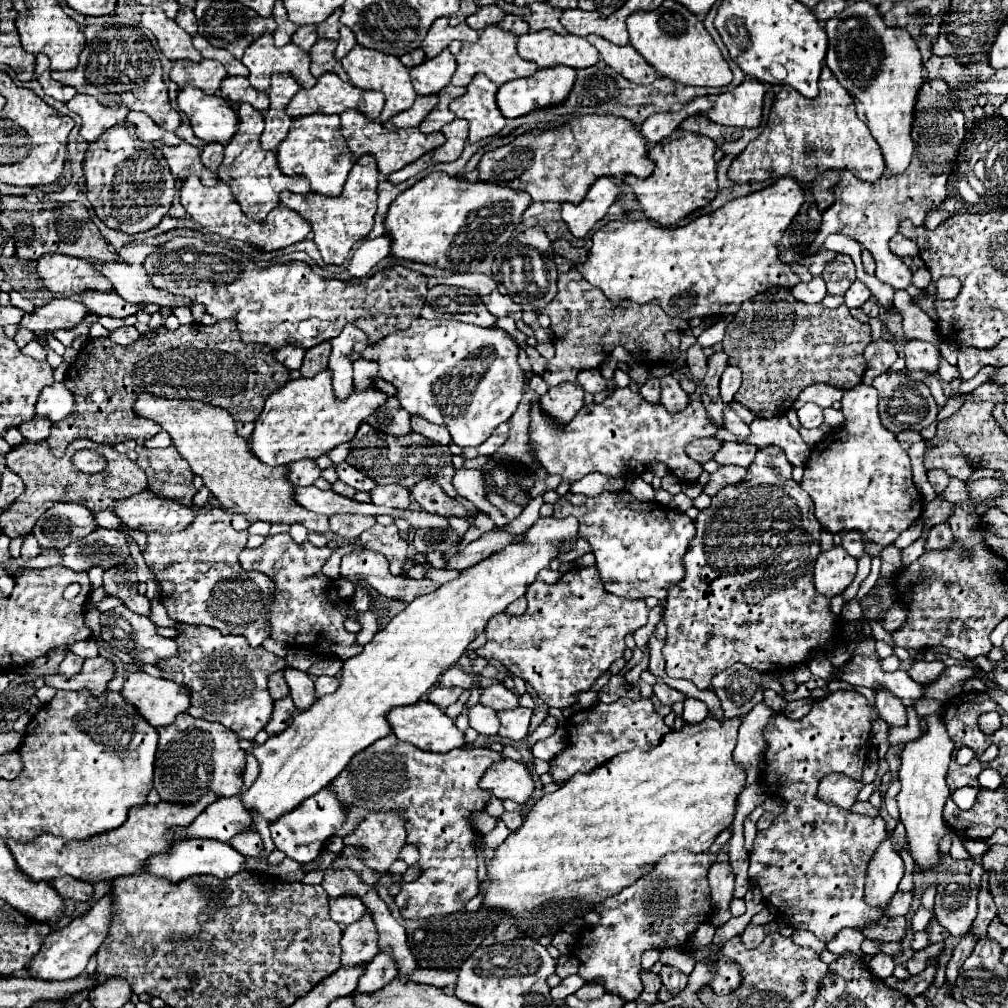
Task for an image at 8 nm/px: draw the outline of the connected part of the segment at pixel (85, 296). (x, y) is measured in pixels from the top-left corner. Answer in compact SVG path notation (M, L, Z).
M80 292L82 304L86 306L86 310L90 314L106 314L106 316L116 316L116 318L124 318L130 314L136 314L142 310L142 306L134 306L134 304L126 304L126 300L122 300L116 294L94 294L94 292Z

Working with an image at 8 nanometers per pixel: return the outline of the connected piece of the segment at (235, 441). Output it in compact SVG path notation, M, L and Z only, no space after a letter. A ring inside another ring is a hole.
M146 392L138 396L134 410L140 416L158 422L172 436L172 444L180 456L188 460L194 474L204 476L204 484L210 488L212 496L220 500L222 508L244 514L250 522L302 522L310 532L328 532L326 516L314 514L294 500L294 484L288 480L288 466L272 468L262 464L262 460L258 460L248 446L248 440L236 434L236 422L228 410L204 404L200 400L168 400Z

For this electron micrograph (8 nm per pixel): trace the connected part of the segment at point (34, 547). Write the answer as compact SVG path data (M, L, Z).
M29 534L26 540L24 541L24 544L22 545L21 554L20 554L21 557L27 559L34 558L38 554L40 554L40 552L41 552L41 548L38 544L38 541L36 540L36 538L34 538L34 536Z

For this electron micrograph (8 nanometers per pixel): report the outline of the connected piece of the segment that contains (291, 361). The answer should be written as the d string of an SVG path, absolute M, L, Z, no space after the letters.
M284 344L282 348L278 348L276 352L274 352L274 356L276 356L276 360L278 362L282 362L286 368L300 368L300 364L302 364L302 360L304 360L304 348L298 348L298 346L294 346L294 344Z

